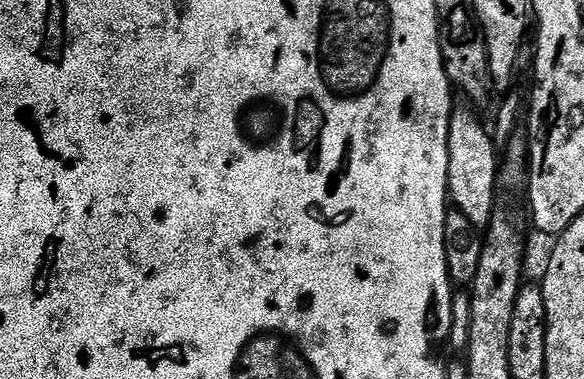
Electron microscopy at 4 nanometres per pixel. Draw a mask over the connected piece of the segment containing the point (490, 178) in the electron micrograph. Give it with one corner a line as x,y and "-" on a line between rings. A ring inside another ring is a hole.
454,107
449,123
449,200
456,211
461,212
478,230
485,230
498,207
499,148
493,145
487,129
472,112
472,107

